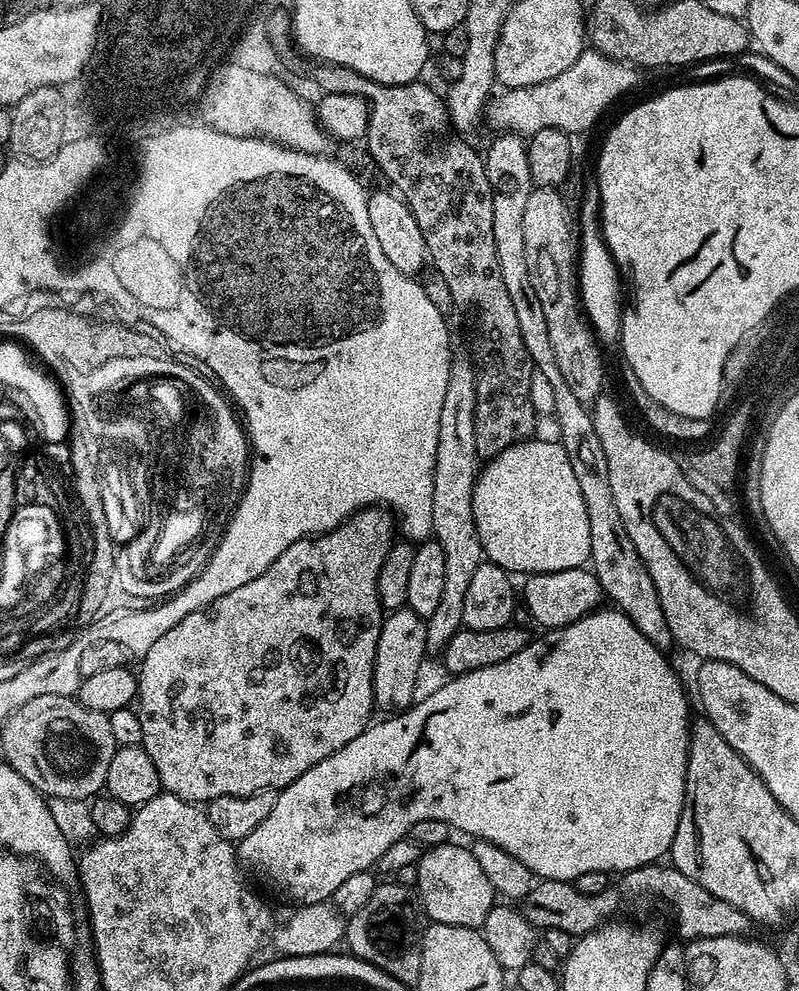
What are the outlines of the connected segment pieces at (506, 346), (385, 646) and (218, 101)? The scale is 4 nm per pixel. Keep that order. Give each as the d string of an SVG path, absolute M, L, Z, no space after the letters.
M300 58L297 62L297 73L304 74L318 82L325 96L330 94L354 94L368 101L368 134L366 145L374 163L380 172L389 180L391 187L410 206L414 218L418 222L418 230L422 230L422 238L426 238L426 250L431 267L442 278L446 278L446 286L450 286L450 294L454 294L457 305L476 304L480 313L476 316L476 417L474 418L474 434L476 435L476 455L481 461L492 460L502 450L514 446L518 442L529 439L536 428L538 414L534 410L534 402L530 402L530 382L534 365L530 354L526 354L526 342L522 342L522 329L518 326L518 317L510 302L510 294L506 294L506 286L502 286L498 258L494 254L494 202L490 190L490 178L486 178L483 155L472 148L467 148L458 140L448 140L432 157L427 152L428 139L432 132L448 130L448 105L443 99L436 97L436 92L425 82L410 84L379 84L349 68L333 66L327 62L316 62L307 70L309 61Z
M410 607L398 608L385 615L372 675L377 709L389 708L387 710L389 713L396 714L412 707L418 696L416 683L420 680L420 667L424 664L424 656L429 655L426 642L427 629L425 617L414 614L414 610Z
M233 62L227 64L211 73L198 100L199 119L207 127L231 136L259 136L261 140L270 140L299 152L324 154L329 151L330 137L311 103L275 76L263 76Z

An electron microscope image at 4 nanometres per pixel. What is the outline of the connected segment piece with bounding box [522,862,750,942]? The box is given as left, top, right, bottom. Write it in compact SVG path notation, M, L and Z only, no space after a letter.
M664 862L647 864L623 873L617 882L609 883L602 894L581 894L575 883L567 880L540 880L530 890L528 899L523 901L524 917L537 930L566 930L573 938L579 938L607 924L624 907L632 912L648 912L656 903L665 904L672 911L672 920L676 923L676 932L684 942L696 939L716 938L718 935L743 936L749 930L750 921L738 906L714 898L706 886L698 886L686 874Z

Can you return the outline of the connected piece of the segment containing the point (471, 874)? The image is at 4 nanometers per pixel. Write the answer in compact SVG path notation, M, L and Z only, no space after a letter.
M455 842L439 844L424 850L415 865L418 878L414 888L429 921L463 928L479 929L483 926L497 895L482 866L478 866L478 858L474 858L471 847L464 845L463 848Z

